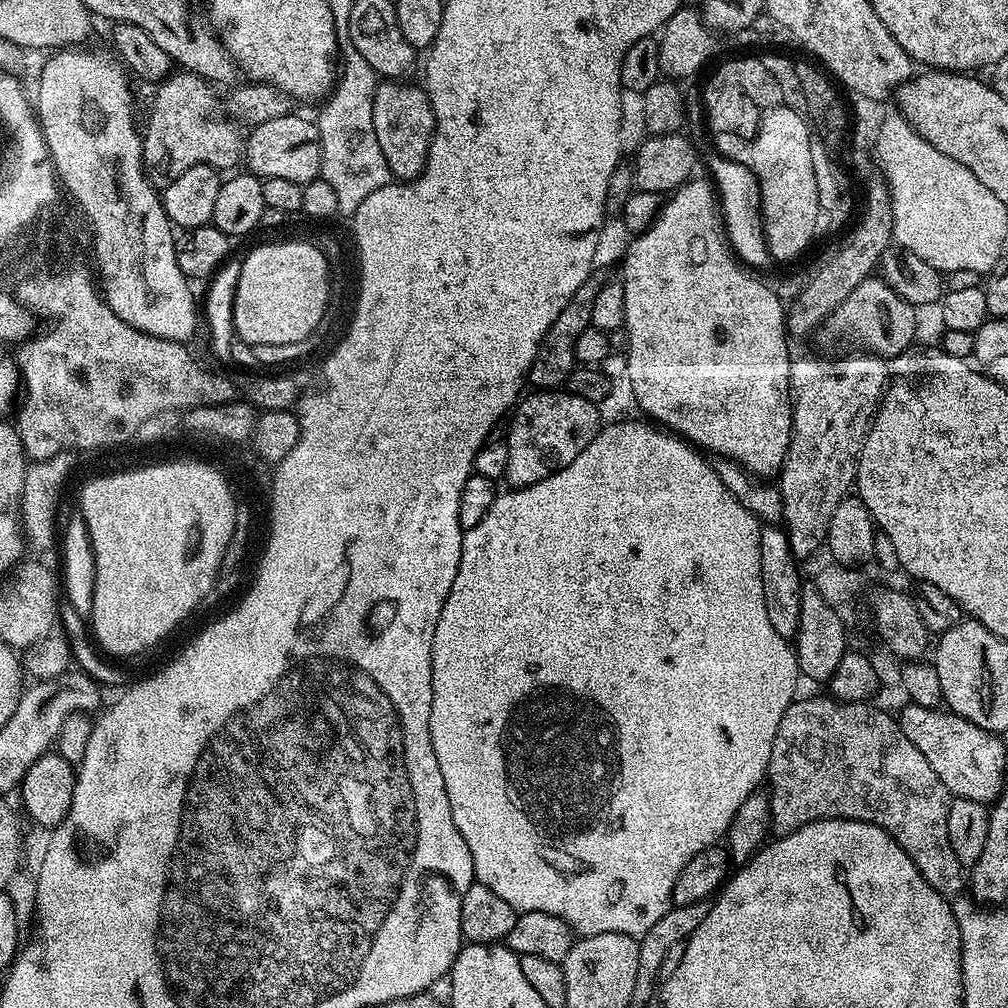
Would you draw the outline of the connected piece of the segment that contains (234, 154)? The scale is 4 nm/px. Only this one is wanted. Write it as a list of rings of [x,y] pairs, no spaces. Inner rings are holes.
[[[176,70],[167,80],[159,81],[156,97],[152,100],[152,113],[148,116],[148,129],[143,129],[144,170],[153,185],[164,186],[190,170],[190,166],[208,164],[211,168],[225,170],[244,160],[245,133],[241,125],[226,111],[225,105],[215,96],[213,85],[192,72]]]

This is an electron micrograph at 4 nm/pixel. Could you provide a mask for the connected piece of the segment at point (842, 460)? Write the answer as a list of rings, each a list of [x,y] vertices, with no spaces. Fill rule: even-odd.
[[[875,354],[860,355],[864,356],[840,356],[837,360],[827,360],[824,356],[804,356],[801,360],[800,357],[793,359],[790,366],[788,390],[792,402],[792,437],[784,465],[778,473],[778,487],[784,511],[782,527],[788,534],[790,550],[798,558],[810,557],[825,547],[834,510],[853,491],[864,435],[890,383],[889,365],[881,357]]]

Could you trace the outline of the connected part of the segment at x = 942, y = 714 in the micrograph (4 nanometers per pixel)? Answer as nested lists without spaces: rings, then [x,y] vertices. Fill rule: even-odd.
[[[909,703],[898,714],[900,729],[921,751],[953,797],[993,803],[1006,786],[1006,748],[997,733],[982,730],[968,719],[945,709]]]

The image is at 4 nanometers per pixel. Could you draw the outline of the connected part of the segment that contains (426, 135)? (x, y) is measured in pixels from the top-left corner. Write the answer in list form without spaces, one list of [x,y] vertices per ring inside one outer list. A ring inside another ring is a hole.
[[[388,78],[383,82],[377,83],[376,93],[374,94],[374,110],[372,111],[372,113],[374,114],[374,130],[378,134],[378,146],[382,146],[382,154],[386,157],[386,162],[390,166],[393,177],[395,177],[395,179],[400,182],[411,182],[420,175],[421,170],[426,166],[426,158],[428,157],[430,146],[432,145],[432,136],[436,133],[436,115],[434,114],[434,110],[432,109],[430,98],[428,97],[427,92],[424,91],[423,87],[416,85],[415,88],[415,86],[412,84],[404,83],[408,82],[401,82],[396,78]]]

